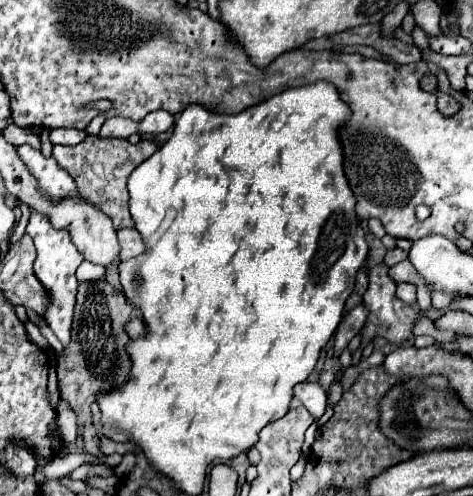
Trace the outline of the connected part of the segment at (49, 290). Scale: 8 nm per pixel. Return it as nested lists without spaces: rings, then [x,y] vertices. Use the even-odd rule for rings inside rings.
[[[31,211],[27,233],[33,237],[35,247],[37,247],[37,259],[33,263],[35,277],[41,281],[41,285],[45,287],[45,293],[49,297],[49,305],[47,305],[47,311],[43,313],[43,319],[53,329],[57,339],[63,345],[67,345],[67,341],[71,339],[71,317],[73,317],[75,293],[77,293],[77,285],[79,285],[77,277],[75,277],[75,269],[83,261],[83,255],[77,253],[75,245],[71,245],[71,239],[67,239],[67,233],[51,229],[51,223],[47,221],[47,217],[43,217],[35,211]]]

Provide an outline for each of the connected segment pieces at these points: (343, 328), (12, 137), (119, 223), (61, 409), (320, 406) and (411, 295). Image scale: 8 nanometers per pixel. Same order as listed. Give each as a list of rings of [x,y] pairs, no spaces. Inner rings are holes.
[[[361,303],[357,307],[353,307],[349,313],[345,313],[343,321],[339,323],[339,329],[335,333],[335,343],[333,343],[333,349],[335,349],[335,355],[341,355],[341,351],[347,347],[347,343],[363,329],[365,321],[367,321],[367,307]]]
[[[12,118],[7,119],[7,122],[7,127],[2,131],[3,136],[7,141],[15,146],[29,144],[33,145],[35,149],[41,147],[41,143],[39,143],[39,135],[34,133],[33,129],[17,126]]]
[[[87,137],[83,143],[75,147],[53,145],[55,161],[73,177],[81,195],[85,195],[95,207],[99,207],[115,225],[115,229],[133,227],[133,219],[129,213],[129,193],[127,179],[131,171],[149,159],[157,151],[155,139],[141,139],[137,145],[131,145],[127,139],[101,139]]]
[[[59,401],[59,407],[57,407],[57,437],[63,443],[75,443],[75,439],[77,439],[75,413],[71,413],[71,409],[67,409],[65,401]]]
[[[309,381],[299,383],[295,387],[295,399],[299,399],[315,419],[319,419],[325,413],[327,393],[319,383],[309,383]]]
[[[399,283],[397,285],[397,297],[409,305],[415,303],[415,285],[413,283]]]

